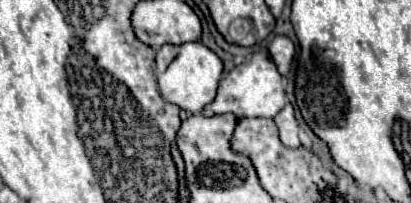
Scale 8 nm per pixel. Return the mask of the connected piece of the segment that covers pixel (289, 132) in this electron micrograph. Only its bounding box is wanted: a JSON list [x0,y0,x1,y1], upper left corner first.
[276,103,300,147]

